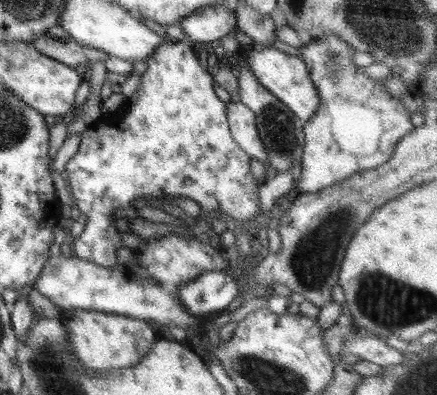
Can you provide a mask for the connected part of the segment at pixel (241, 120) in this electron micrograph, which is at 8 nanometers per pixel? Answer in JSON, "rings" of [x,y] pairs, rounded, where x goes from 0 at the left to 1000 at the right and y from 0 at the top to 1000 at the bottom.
{"rings":[[[524,256],[519,271],[519,306],[535,359],[549,370],[572,400],[584,400],[609,423],[616,392],[590,339],[584,289],[563,266]]]}

